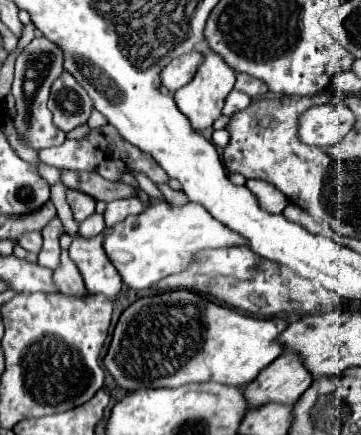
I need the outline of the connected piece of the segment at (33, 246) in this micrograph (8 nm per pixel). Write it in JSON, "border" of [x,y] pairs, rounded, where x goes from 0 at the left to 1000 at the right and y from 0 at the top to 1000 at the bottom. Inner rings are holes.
{"border":[[[72,533],[50,547],[50,561],[66,570],[66,575],[83,575],[83,579],[111,579],[111,561],[116,561],[116,543],[111,533]]]}

